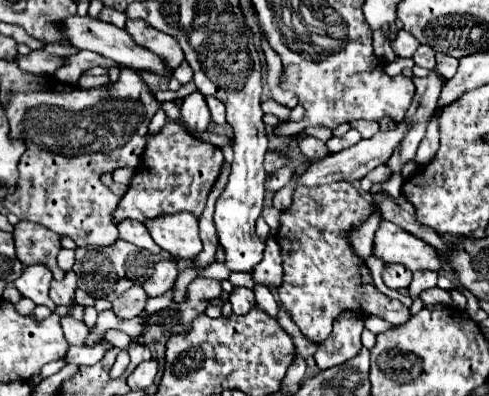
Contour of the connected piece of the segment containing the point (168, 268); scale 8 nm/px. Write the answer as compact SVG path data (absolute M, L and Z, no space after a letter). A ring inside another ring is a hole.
M161 259L157 265L155 265L155 273L143 283L143 289L147 293L147 297L159 297L163 293L167 293L175 279L177 279L177 263L175 261L167 261L167 259Z

